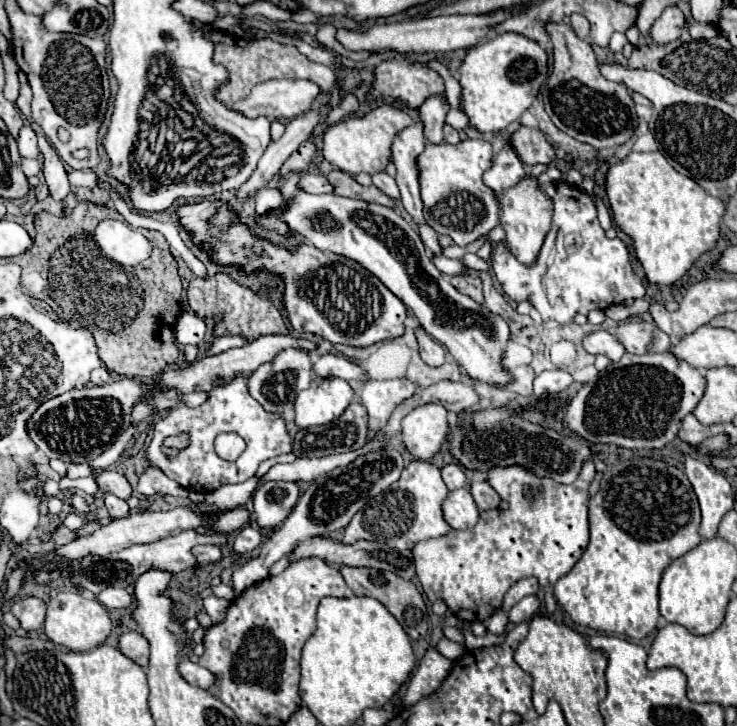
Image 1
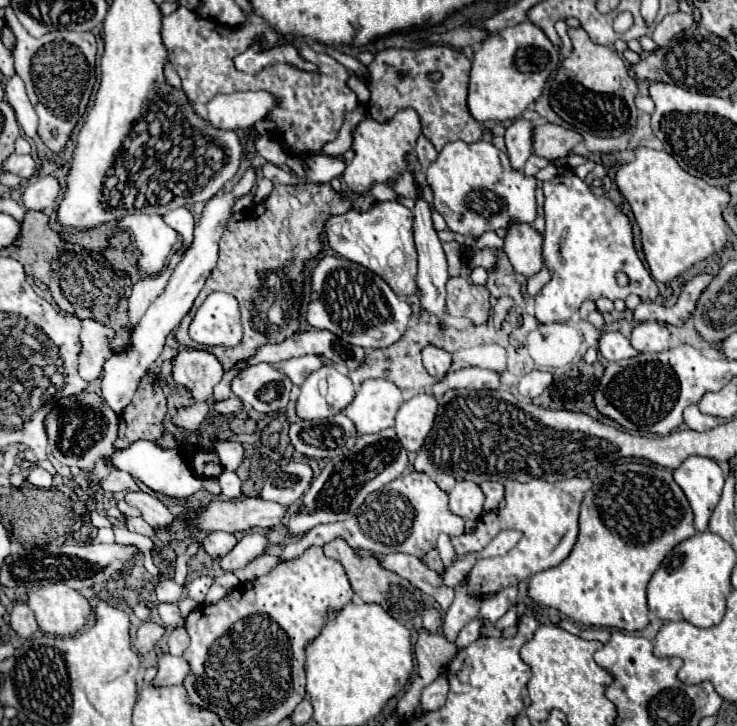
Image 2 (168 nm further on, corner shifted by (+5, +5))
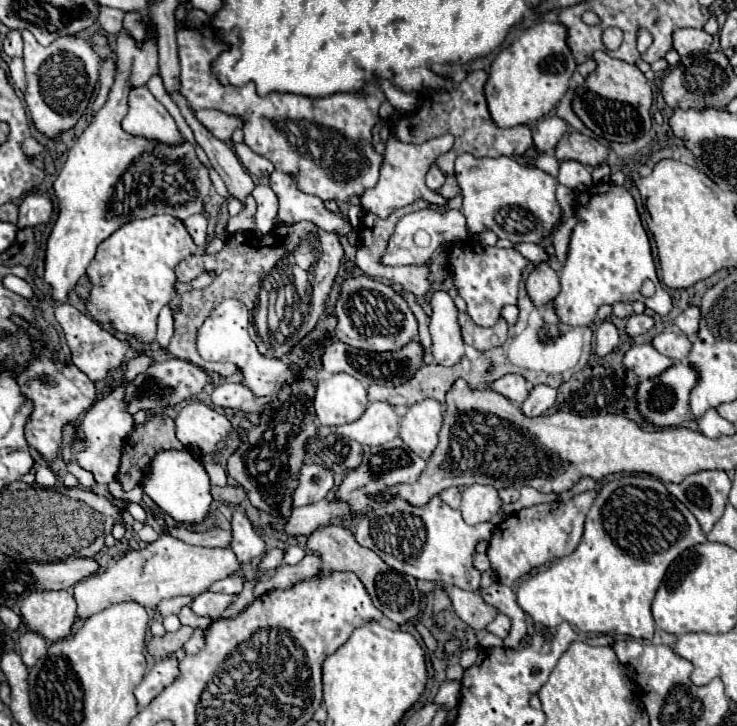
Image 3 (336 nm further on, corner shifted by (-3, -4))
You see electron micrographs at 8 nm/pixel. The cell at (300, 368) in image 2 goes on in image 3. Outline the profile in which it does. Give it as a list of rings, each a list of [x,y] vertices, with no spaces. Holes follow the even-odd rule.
[[[225,300],[211,312],[211,316],[199,328],[197,350],[205,360],[233,362],[239,368],[241,384],[247,386],[257,398],[271,396],[273,390],[281,386],[281,382],[289,382],[289,364],[279,358],[269,358],[259,354],[255,342],[249,338],[247,326],[249,326],[249,312],[245,310],[245,304],[237,300]]]

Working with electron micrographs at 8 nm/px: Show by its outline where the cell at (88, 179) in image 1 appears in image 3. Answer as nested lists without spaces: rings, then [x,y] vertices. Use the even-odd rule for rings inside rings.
[[[13,58],[9,62],[9,76],[13,80],[13,86],[17,90],[25,90],[25,70],[23,70],[23,60],[21,58]]]

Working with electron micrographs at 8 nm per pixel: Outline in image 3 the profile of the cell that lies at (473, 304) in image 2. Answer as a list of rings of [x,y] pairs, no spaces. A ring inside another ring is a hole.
[[[459,314],[459,326],[461,326],[463,342],[477,350],[489,350],[489,348],[505,344],[507,328],[509,328],[503,318],[501,318],[501,322],[497,322],[491,328],[481,328],[467,314]]]

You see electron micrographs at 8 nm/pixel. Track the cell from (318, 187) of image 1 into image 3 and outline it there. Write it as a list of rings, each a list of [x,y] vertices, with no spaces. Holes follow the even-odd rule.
[[[243,142],[241,144],[233,144],[233,150],[235,150],[237,158],[241,160],[241,164],[247,168],[249,174],[253,174],[257,178],[259,176],[261,178],[267,178],[273,172],[273,164],[267,158],[255,154],[247,144],[243,144]]]

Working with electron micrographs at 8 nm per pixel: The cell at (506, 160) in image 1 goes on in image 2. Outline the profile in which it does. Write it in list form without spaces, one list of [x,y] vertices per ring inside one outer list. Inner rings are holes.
[[[525,119],[513,121],[505,131],[505,147],[513,169],[523,169],[525,161],[531,157],[531,129],[533,125]]]

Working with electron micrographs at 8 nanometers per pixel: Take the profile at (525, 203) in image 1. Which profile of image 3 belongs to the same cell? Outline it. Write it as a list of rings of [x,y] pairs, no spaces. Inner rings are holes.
[[[537,264],[527,278],[527,292],[535,308],[555,300],[559,294],[559,276],[549,264]]]

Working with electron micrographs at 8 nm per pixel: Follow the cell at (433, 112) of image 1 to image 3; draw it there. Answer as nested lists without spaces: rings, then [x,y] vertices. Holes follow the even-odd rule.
[[[433,164],[431,170],[429,170],[429,174],[427,174],[427,188],[429,188],[429,190],[439,190],[443,184],[445,184],[445,176],[443,176],[441,170]]]

